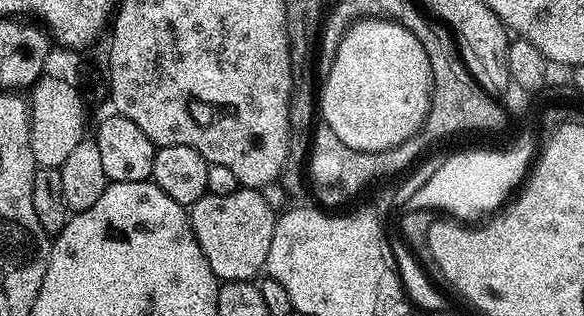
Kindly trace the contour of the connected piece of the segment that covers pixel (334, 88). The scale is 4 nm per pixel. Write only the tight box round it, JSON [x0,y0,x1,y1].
[319,18,433,152]

